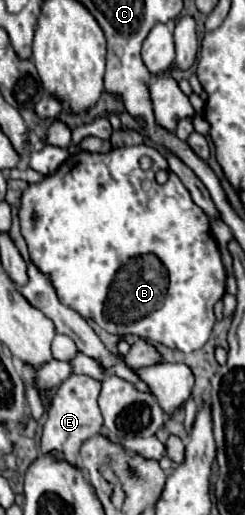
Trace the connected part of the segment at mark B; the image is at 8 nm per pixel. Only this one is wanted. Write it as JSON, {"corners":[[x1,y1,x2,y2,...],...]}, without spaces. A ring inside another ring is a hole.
{"corners":[[133,145,103,155,87,151,71,155,53,175,23,191,19,221,33,263,51,275,59,299,85,319,93,319,109,333,131,333,183,353,197,351,207,343,217,321,213,305,225,293,225,267,207,215,195,207,189,191,155,147],[143,155,153,159,151,171,139,167],[159,169,169,173,165,185,155,181]]}

